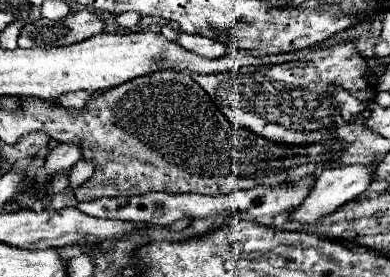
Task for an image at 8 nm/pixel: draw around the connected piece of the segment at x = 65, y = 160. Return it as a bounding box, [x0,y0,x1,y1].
[44,144,82,178]

